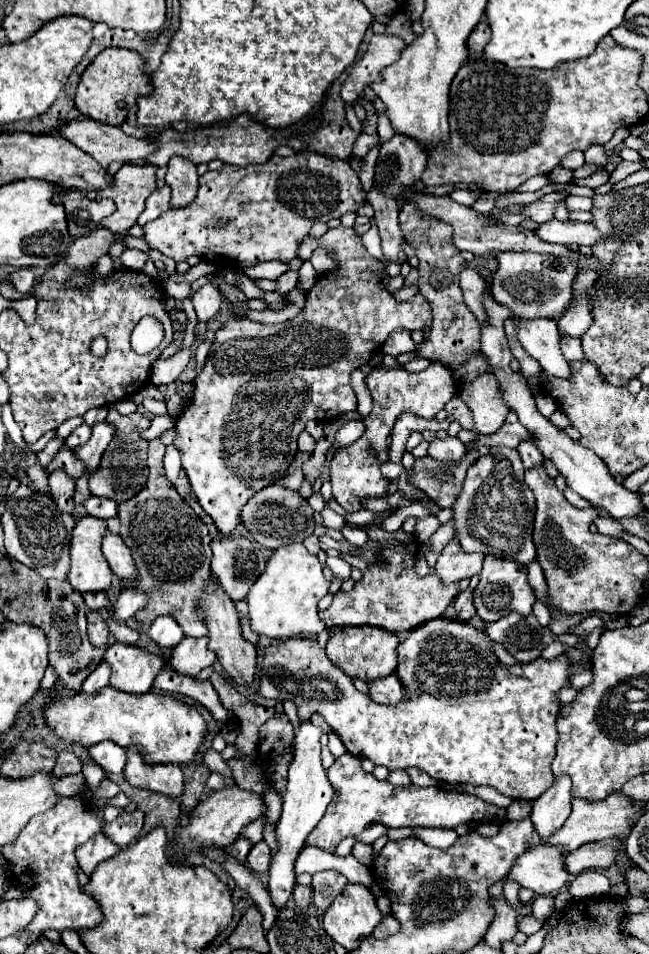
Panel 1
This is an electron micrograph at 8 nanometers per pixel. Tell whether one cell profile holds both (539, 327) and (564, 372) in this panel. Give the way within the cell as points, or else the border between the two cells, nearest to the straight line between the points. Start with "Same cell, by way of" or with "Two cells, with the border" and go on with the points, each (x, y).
Same cell, by way of (551, 351)

